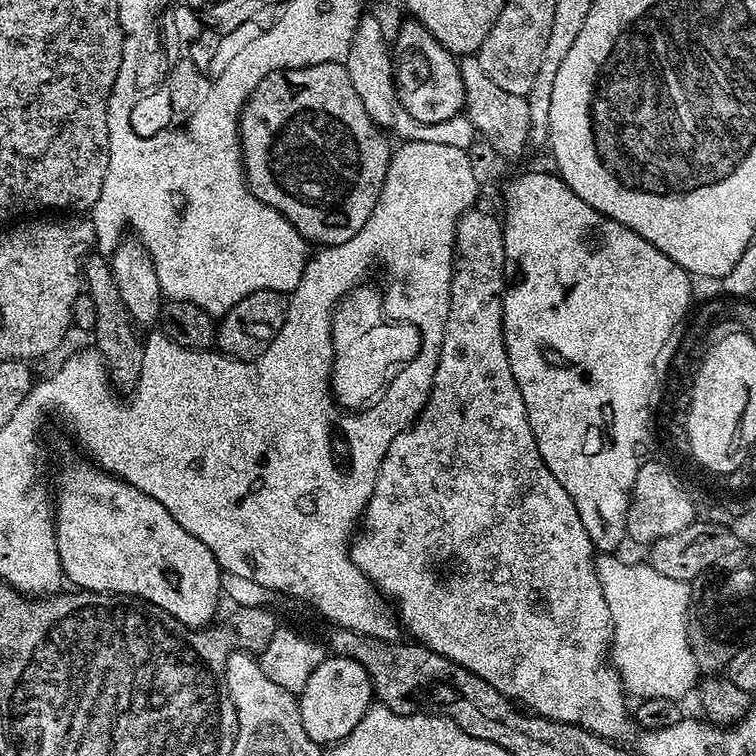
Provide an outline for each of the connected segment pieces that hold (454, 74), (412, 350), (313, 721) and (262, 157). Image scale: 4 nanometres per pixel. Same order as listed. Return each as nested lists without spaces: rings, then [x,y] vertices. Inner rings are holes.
[[[415,18],[405,21],[395,29],[396,41],[393,39],[390,44],[399,107],[420,124],[437,124],[461,115],[465,107],[460,60],[424,24]]]
[[[357,286],[332,313],[332,395],[341,409],[360,410],[385,391],[390,377],[416,357],[420,332],[413,324],[393,323],[389,332],[372,332],[382,320],[382,296],[372,288]]]
[[[329,655],[318,666],[318,670],[310,674],[310,682],[306,682],[306,686],[298,693],[302,726],[306,726],[306,734],[310,734],[315,744],[321,746],[331,746],[339,740],[345,740],[356,725],[356,707],[367,696],[370,696],[367,670],[345,656]]]
[[[343,63],[287,68],[281,72],[266,74],[266,78],[263,78],[253,93],[249,95],[243,110],[240,111],[240,158],[244,162],[244,177],[248,188],[254,194],[254,198],[258,198],[266,206],[278,210],[278,214],[285,216],[305,241],[316,246],[350,242],[350,238],[354,238],[354,234],[358,234],[358,230],[362,230],[362,226],[366,226],[366,222],[382,194],[382,182],[386,182],[386,170],[394,148],[393,145],[388,145],[384,132],[385,129],[381,125],[373,124],[370,114],[366,114],[366,106],[362,106],[362,98],[358,98],[358,93],[354,91],[354,86],[350,82],[350,74]]]

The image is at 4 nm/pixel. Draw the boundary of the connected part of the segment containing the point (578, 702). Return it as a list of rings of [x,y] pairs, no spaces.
[[[469,210],[465,212],[464,217],[460,219],[458,226],[456,227],[456,255],[452,258],[450,310],[448,311],[448,321],[446,322],[446,334],[442,338],[442,346],[440,347],[438,370],[434,374],[432,393],[428,395],[426,406],[421,410],[415,422],[412,423],[405,432],[399,432],[394,438],[394,442],[390,442],[390,446],[386,450],[386,458],[382,458],[382,466],[378,470],[378,478],[374,482],[374,494],[370,498],[368,507],[364,510],[364,515],[362,517],[362,528],[364,524],[364,532],[357,531],[355,533],[354,539],[350,544],[350,555],[354,563],[358,566],[358,570],[364,573],[374,585],[375,591],[380,594],[385,592],[385,594],[396,603],[396,608],[400,611],[400,616],[398,615],[399,623],[402,625],[403,631],[405,628],[405,630],[412,635],[409,637],[411,637],[415,643],[422,644],[424,647],[434,650],[438,654],[442,654],[442,658],[450,658],[450,662],[462,666],[468,672],[478,674],[478,678],[490,682],[490,686],[494,686],[494,690],[498,690],[507,700],[511,700],[517,705],[531,710],[535,715],[544,716],[548,720],[557,720],[563,724],[576,724],[579,728],[590,730],[594,734],[598,734],[607,740],[624,742],[627,741],[624,739],[631,734],[632,728],[634,729],[634,724],[630,719],[630,708],[627,708],[627,706],[624,705],[624,700],[626,701],[624,684],[620,680],[620,676],[616,673],[615,668],[609,666],[610,649],[612,647],[612,609],[609,600],[602,594],[602,586],[600,585],[600,579],[596,573],[597,557],[594,555],[594,549],[590,542],[590,538],[586,534],[586,526],[582,526],[582,518],[578,518],[578,510],[574,510],[574,502],[570,502],[570,494],[566,494],[566,490],[562,490],[558,478],[554,478],[554,474],[550,474],[546,462],[542,462],[542,458],[538,454],[538,446],[534,442],[534,434],[530,430],[526,406],[522,402],[522,394],[518,390],[518,382],[514,382],[514,374],[510,370],[510,358],[506,354],[506,346],[504,345],[504,290],[506,287],[506,273],[504,271],[503,223],[501,223],[497,217],[495,220],[488,212],[476,211],[477,210]]]

